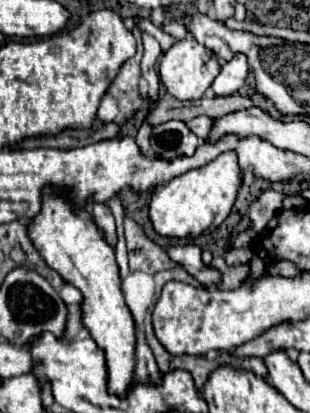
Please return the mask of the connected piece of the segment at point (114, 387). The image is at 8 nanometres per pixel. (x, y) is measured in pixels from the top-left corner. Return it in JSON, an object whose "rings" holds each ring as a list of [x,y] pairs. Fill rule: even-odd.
{"rings":[[[54,188],[44,190],[42,210],[38,216],[32,218],[32,226],[28,226],[28,232],[46,264],[60,272],[66,282],[70,282],[84,294],[82,322],[88,328],[90,336],[96,340],[96,344],[106,352],[110,392],[124,394],[134,380],[136,336],[132,314],[122,298],[114,248],[106,244],[102,232],[90,220],[90,214],[86,210],[74,214],[74,206],[66,200],[62,192]]]}

